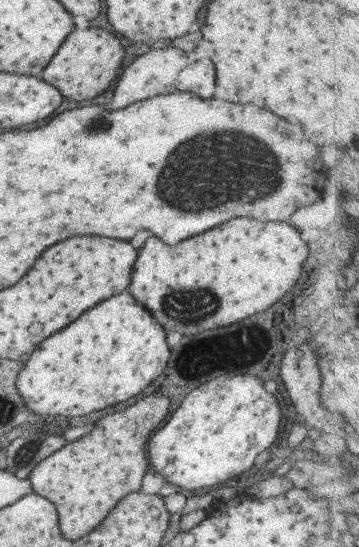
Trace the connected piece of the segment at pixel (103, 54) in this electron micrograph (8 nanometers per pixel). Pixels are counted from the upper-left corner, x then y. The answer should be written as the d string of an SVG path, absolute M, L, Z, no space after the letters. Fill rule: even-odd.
M88 27L85 30L73 30L62 41L52 60L40 73L42 81L53 86L66 100L82 102L92 100L110 86L122 60L122 48L118 40L100 28Z

